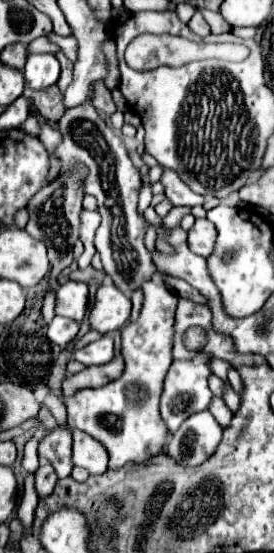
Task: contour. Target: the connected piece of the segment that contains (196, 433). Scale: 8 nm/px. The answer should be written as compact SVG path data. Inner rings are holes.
M199 412L189 416L167 444L167 454L183 466L199 466L215 454L221 442L221 426L211 412Z

